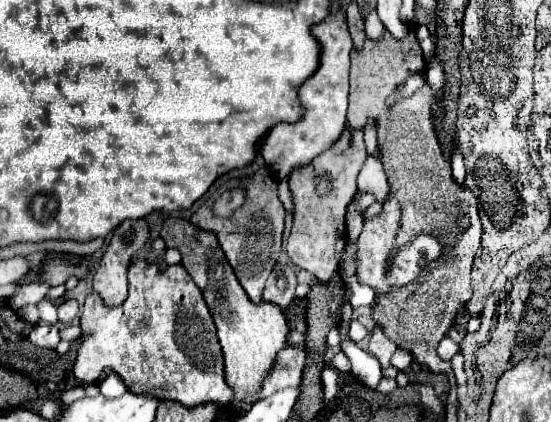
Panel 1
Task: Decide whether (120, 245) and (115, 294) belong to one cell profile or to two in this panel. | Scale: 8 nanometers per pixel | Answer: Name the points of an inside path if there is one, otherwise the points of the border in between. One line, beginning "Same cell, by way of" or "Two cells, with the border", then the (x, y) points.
Same cell, by way of (110, 252), (109, 267)

